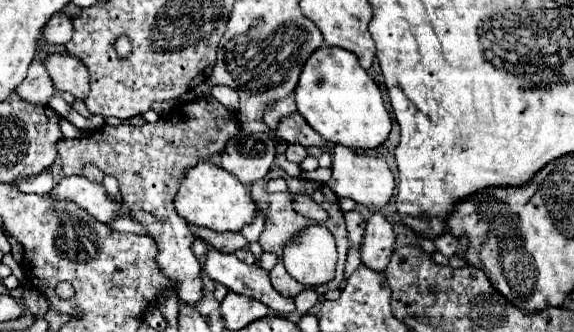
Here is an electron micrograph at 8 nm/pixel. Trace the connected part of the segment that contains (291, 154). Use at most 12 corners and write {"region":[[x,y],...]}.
{"region":[[288,145],[286,159],[300,165],[308,149],[304,145]]}

